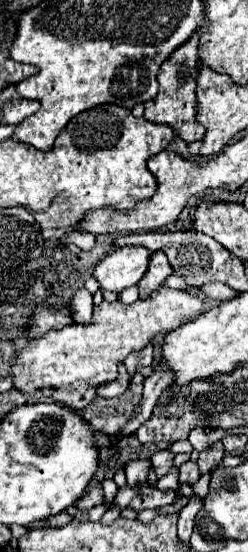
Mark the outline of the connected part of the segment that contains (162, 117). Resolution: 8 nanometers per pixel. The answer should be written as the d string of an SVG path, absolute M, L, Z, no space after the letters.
M194 33L184 45L180 45L170 59L162 65L162 71L158 73L158 83L160 83L160 91L156 95L156 99L150 99L148 103L144 103L146 111L144 117L148 121L154 123L166 123L170 125L184 141L192 143L204 137L204 129L202 125L198 125L198 121L194 121L194 113L198 111L198 99L196 99L196 79L198 79L198 45L200 45L200 37L198 33Z

